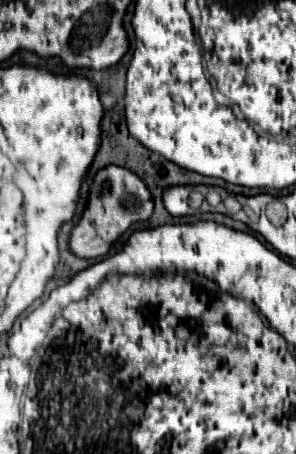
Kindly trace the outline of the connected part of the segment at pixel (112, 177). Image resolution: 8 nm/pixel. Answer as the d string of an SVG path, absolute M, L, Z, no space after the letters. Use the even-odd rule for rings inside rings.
M108 165L104 169L100 169L94 179L92 179L92 189L88 193L88 201L86 207L82 211L80 221L72 227L70 237L68 237L68 251L80 259L96 259L108 253L110 245L134 223L134 221L142 221L148 219L152 215L152 201L150 201L150 193L146 189L146 185L140 181L138 175L134 175L132 171L118 167L118 165ZM128 197L136 197L138 201L142 201L142 209L140 211L130 211L124 205L124 199Z

